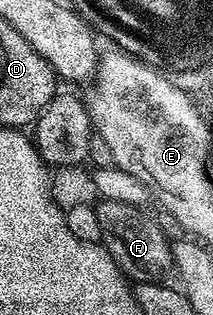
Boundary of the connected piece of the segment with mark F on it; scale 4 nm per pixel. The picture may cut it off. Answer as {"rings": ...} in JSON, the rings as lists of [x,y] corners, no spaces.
{"rings":[[[100,199],[95,202],[94,208],[102,230],[99,244],[104,246],[105,251],[114,259],[114,263],[133,282],[163,278],[163,273],[173,268],[172,242],[160,229],[159,220],[152,218],[151,221],[144,214],[143,208],[124,202]]]}

